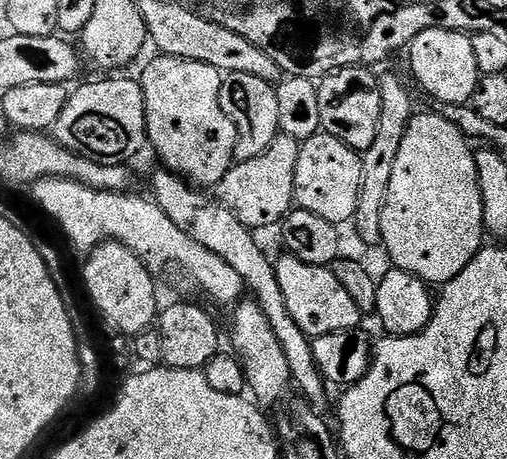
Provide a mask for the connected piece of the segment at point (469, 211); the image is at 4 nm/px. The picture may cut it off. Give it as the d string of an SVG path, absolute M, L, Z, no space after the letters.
M438 111L423 112L412 115L409 126L405 130L405 138L401 138L401 151L397 153L397 163L393 166L393 175L389 177L389 194L385 194L385 206L381 210L381 234L383 235L382 247L387 248L391 255L390 263L396 268L405 270L417 278L421 278L429 286L442 286L449 283L469 262L477 255L485 244L485 229L483 227L483 211L481 210L481 186L477 182L477 162L473 151L472 141L453 122L440 116Z

